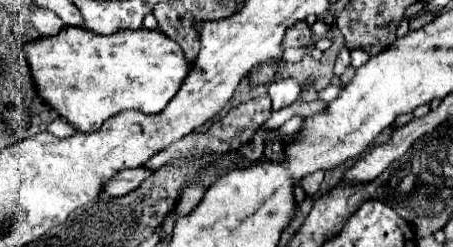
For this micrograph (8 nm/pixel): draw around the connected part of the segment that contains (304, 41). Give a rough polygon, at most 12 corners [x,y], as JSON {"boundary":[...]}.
{"boundary":[[301,20],[285,32],[283,46],[307,46],[311,28]]}

